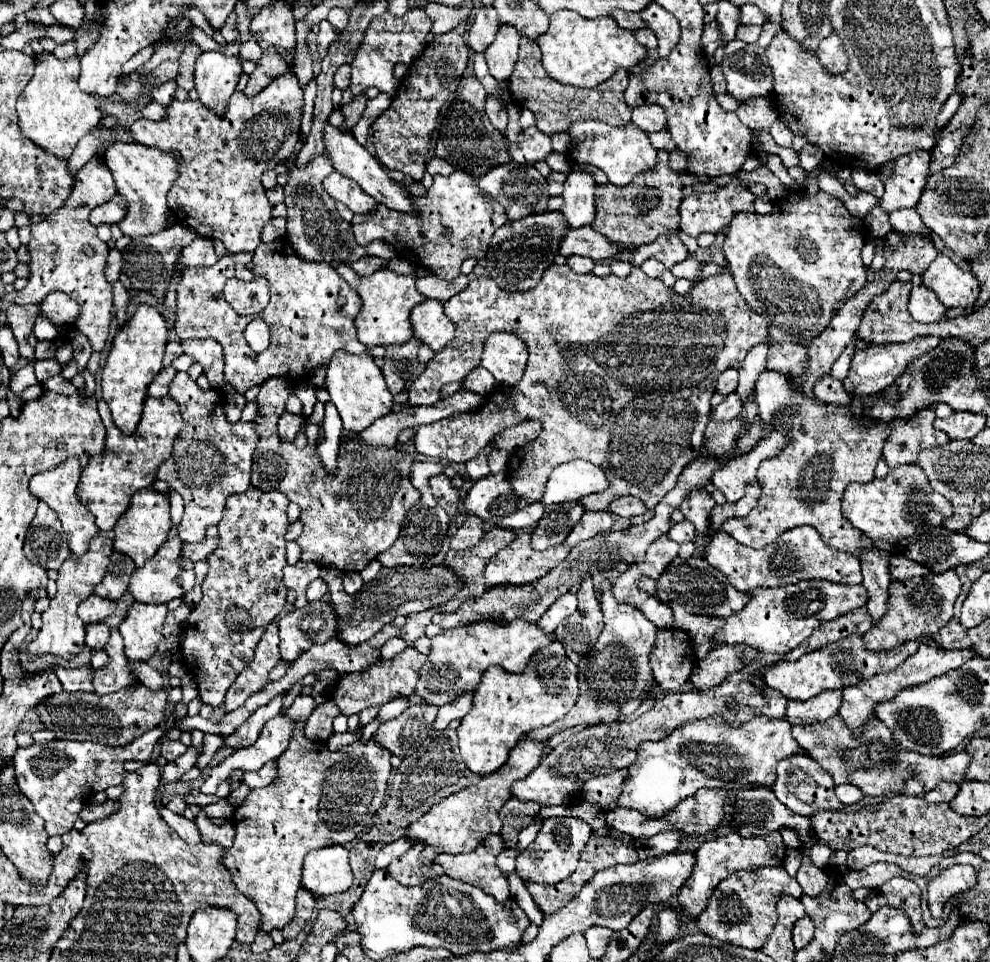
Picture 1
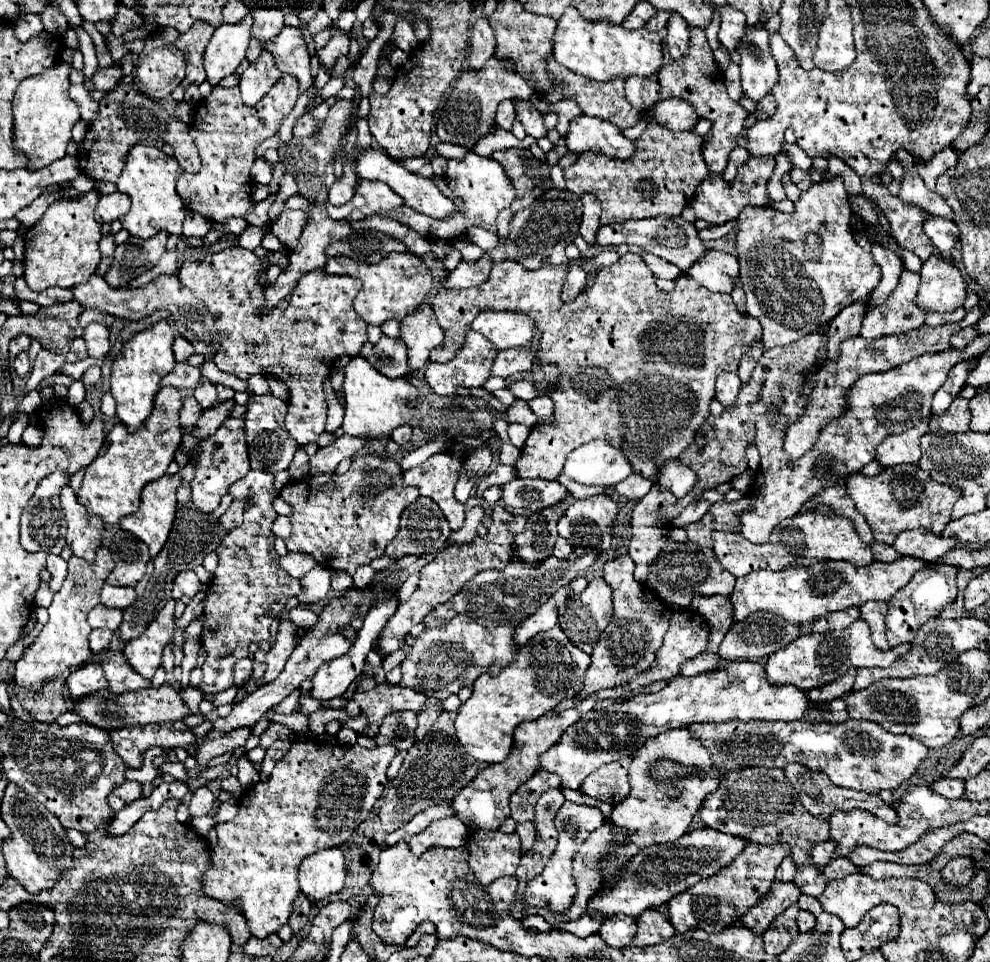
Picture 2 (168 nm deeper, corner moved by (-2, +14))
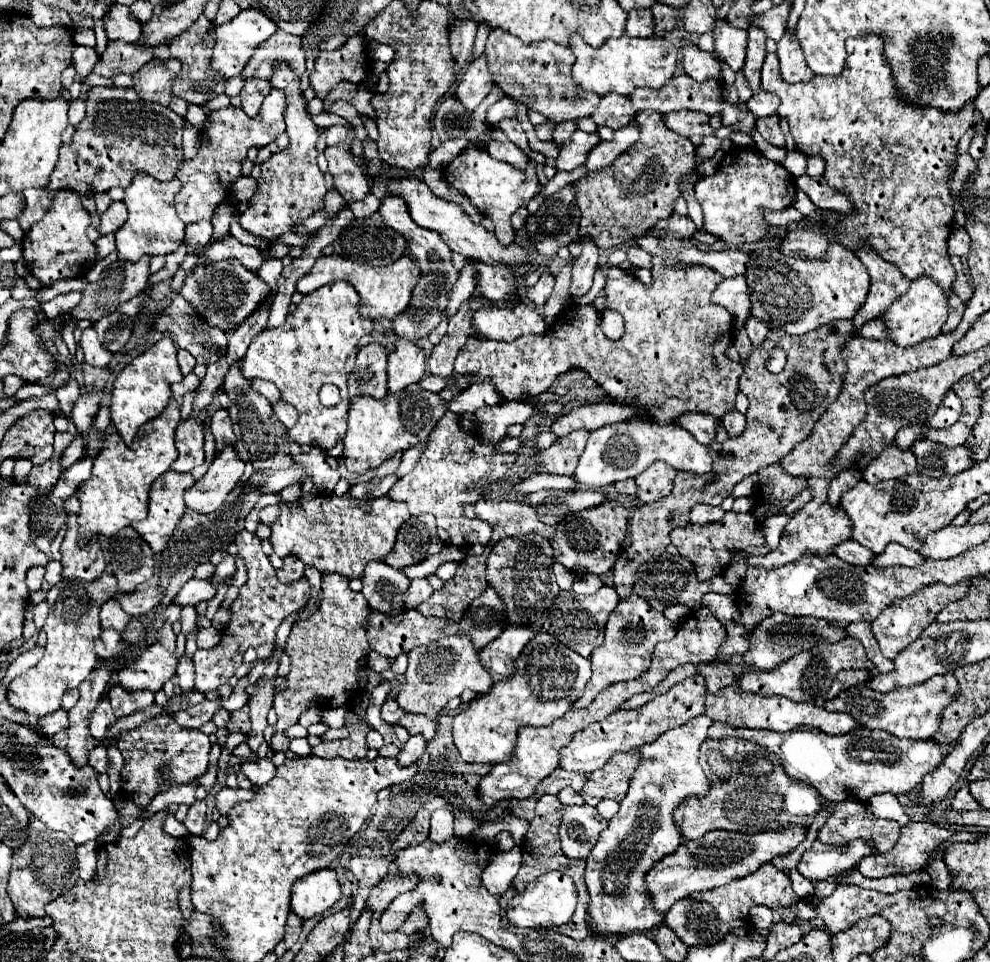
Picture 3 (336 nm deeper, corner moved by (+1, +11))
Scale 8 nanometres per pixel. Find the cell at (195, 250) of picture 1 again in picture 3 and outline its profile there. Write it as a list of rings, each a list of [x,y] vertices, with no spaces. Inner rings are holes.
[[[137,174],[131,186],[125,188],[125,206],[129,210],[127,222],[121,226],[117,236],[117,254],[119,260],[137,262],[141,256],[167,256],[171,252],[177,252],[177,248],[183,244],[185,236],[185,224],[175,212],[175,194],[179,192],[181,182],[159,182],[147,174]]]

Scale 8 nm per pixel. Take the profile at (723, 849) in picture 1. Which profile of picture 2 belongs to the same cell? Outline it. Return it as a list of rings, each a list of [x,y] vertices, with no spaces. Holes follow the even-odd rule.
[[[746,839],[744,853],[740,853],[740,857],[736,857],[736,861],[728,865],[728,869],[720,869],[720,873],[714,873],[712,877],[706,877],[704,881],[692,885],[692,889],[686,889],[684,893],[672,897],[672,901],[668,903],[670,923],[680,933],[686,933],[692,927],[714,933],[736,923],[758,901],[758,897],[770,889],[780,861],[788,855],[790,849],[784,843],[762,845]]]

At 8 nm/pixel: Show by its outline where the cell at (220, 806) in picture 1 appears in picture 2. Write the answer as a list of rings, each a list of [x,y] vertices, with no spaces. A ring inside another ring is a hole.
[[[198,787],[194,791],[194,797],[190,801],[190,815],[208,815],[214,811],[214,803],[216,803],[216,795],[212,793],[210,787]]]

